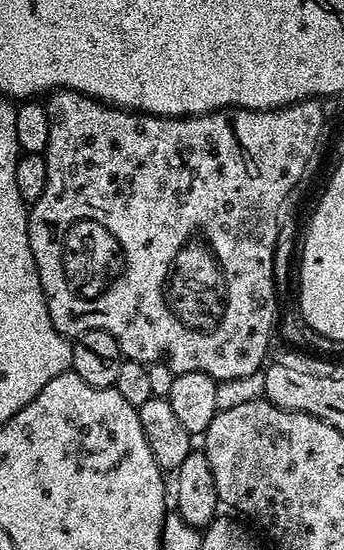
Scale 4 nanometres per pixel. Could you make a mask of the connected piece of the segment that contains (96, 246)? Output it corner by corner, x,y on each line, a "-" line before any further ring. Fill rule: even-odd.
59,89
59,90
57,90
57,91
55,91
55,92
53,92
53,94
51,94
51,95
50,95
50,96
49,96
49,98
47,98
47,99
50,99
50,100
48,100
48,101
47,101
47,100
45,100
45,103
44,103
44,106
45,106
45,108
46,108
46,112
47,112
47,113
48,113
48,145
47,145
47,146
46,146
46,150
45,150
45,152
44,152
44,154
45,154
45,157
46,157
46,168
47,168
47,169
48,169
48,177
47,177
47,178
46,178
46,184
45,184
45,185
44,185
44,193
40,193
40,197
39,197
39,198
38,198
38,200
36,200
36,201
35,201
35,202
34,202
34,203
31,203
31,204
29,204
29,207
28,207
28,214
27,214
27,216
26,216
26,224
27,224
27,225
28,225
28,245
32,245
32,257
33,257
33,258
34,258
34,260
35,260
35,261
36,261
36,269
37,269
37,270
38,270
38,272
39,272
39,273
40,273
40,285
41,285
41,286
42,286
42,291
43,291
43,293
44,293
44,294
46,294
46,304
47,304
47,305
48,305
48,309
49,309
49,310
50,310
50,316
51,316
51,317
52,317
52,325
56,325
56,329
57,329
57,330
58,330
58,331
59,331
59,333
60,333
60,334
61,334
61,335
64,335
64,336
67,336
67,337
77,337
77,336
79,336
79,335
82,335
82,334
84,334
84,333
85,333
85,331
91,331
91,330
92,330
92,329
100,329
100,330
101,330
101,331
107,331
107,332
108,332
108,333
112,333
112,337
116,337
116,345
120,345
120,349
121,349
121,350
122,350
122,354
123,354
123,356
125,356
125,358
127,358
127,359
134,359
134,360
135,360
135,361
137,361
137,362
138,362
138,363
144,363
144,364
147,364
147,363
163,363
163,364
164,364
164,365
168,365
168,369
172,369
172,370
173,370
173,371
174,371
174,374
175,374
175,375
179,375
179,374
180,374
180,373
196,373
196,372
197,372
197,371
199,371
199,372
200,372
200,373
208,373
208,377
212,377
212,378
213,378
213,379
216,379
216,380
219,380
219,381
221,381
221,380
224,380
224,379
231,379
231,378
232,378
232,377
248,377
248,373
254,373
254,372
256,372
256,371
258,371
258,370
259,370
259,369
260,369
260,368
261,368
261,367
262,367
262,366
263,366
263,364
265,364
265,363
266,363
266,362
267,362
267,359
266,359
266,350
268,350
268,349
269,349
269,347
270,347
270,334
272,334
272,333
273,333
273,331
274,331
274,323
275,323
275,327
276,327
276,320
277,320
277,319
278,319
278,318
279,318
279,315
280,315
280,291
277,291
277,289
276,289
276,288
274,288
274,250
276,250
276,249
277,249
277,247
278,247
278,210
280,210
280,209
281,209
281,207
282,207
282,202
284,202
284,201
285,201
285,199
286,199
286,198
288,198
288,197
289,197
289,195
290,195
290,194
292,194
292,193
293,193
293,191
294,191
294,186
296,186
296,185
297,185
297,183
298,183
298,182
300,182
300,181
301,181
301,179
302,179
302,174
304,174
304,173
305,173
305,171
306,171
306,166
308,166
308,165
309,165
309,163
310,163
310,158
312,158
312,157
313,157
313,155
314,155
314,150
316,150
316,149
317,149
317,147
318,147
318,142
320,142
320,141
321,141
321,139
322,139
322,130
324,130
324,129
325,129
325,127
326,127
326,126
328,126
328,120
327,120
327,117
326,117
326,114
325,114
325,113
324,113
324,109
323,109
323,108
322,108
322,105
321,105
321,102
319,102
319,100
318,100
318,99
317,99
317,98
312,98
312,99
302,99
302,100
301,100
301,101
300,101
300,102
299,102
299,103
289,103
289,105
288,105
288,106
287,106
287,107
277,107
277,108
276,108
276,109
272,109
272,110
271,110
271,111
253,111
253,110
252,110
252,109
244,109
244,108
243,108
243,107
228,107
228,108
226,108
226,110
225,110
225,111
210,111
210,112
209,112
209,113
208,113
208,114
207,114
207,115
188,115
188,116
185,116
185,117
183,117
183,118
180,118
180,119
171,119
171,118
170,118
170,116
169,116
169,115
144,115
144,114
142,114
142,112
140,112
140,111
124,111
124,110
122,110
122,108
120,108
120,107
112,107
112,106
110,106
110,104
108,104
108,103
100,103
100,102
98,102
98,100
96,100
96,99
90,99
90,98
89,98
89,97
87,97
87,96
86,96
86,95
81,95
81,94
80,94
80,93
76,93
76,92
75,92
75,91
63,91
63,90
61,90
61,89

